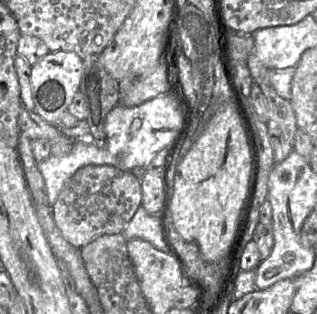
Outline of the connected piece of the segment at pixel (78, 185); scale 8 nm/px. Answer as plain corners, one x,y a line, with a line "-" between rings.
87,165
77,170
52,205
62,236
81,248
105,234
121,233
142,204
141,180
130,170
111,165

